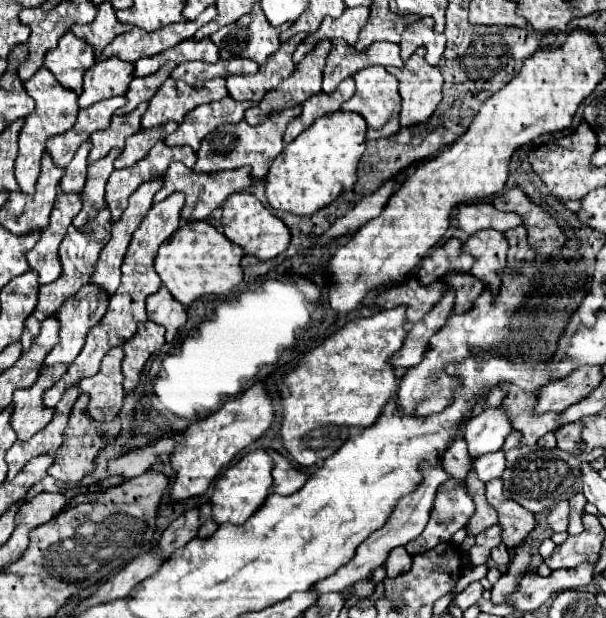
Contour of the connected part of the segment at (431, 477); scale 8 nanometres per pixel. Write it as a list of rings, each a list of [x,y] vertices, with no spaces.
[[[423,463],[421,465],[421,473],[423,473],[421,487],[417,491],[413,491],[413,495],[407,495],[405,499],[401,499],[401,503],[395,507],[389,523],[385,527],[381,527],[381,531],[375,531],[373,535],[369,535],[369,539],[365,539],[365,543],[361,543],[361,547],[357,549],[355,559],[351,559],[349,563],[345,563],[345,567],[339,567],[337,573],[331,575],[329,579],[323,579],[321,583],[317,583],[317,587],[315,587],[317,593],[343,591],[351,583],[355,583],[359,579],[367,579],[369,573],[373,573],[377,567],[381,567],[385,563],[385,559],[389,557],[391,549],[395,549],[399,545],[407,545],[409,541],[413,541],[413,539],[417,539],[421,535],[421,531],[425,529],[425,525],[429,521],[429,511],[433,507],[433,499],[435,499],[437,487],[449,479],[449,475],[443,471],[441,463],[437,467],[429,467],[427,463]]]

